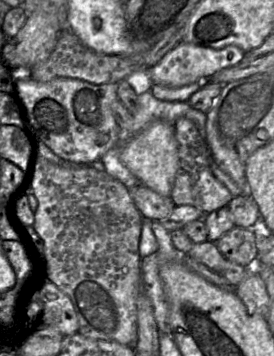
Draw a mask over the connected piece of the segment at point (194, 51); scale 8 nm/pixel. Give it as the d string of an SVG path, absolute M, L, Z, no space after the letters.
M185 41L180 42L170 50L157 64L149 68L153 84L167 87L182 87L196 82L202 82L212 77L216 72L241 63L245 52L237 46L227 46L223 49L202 47Z

